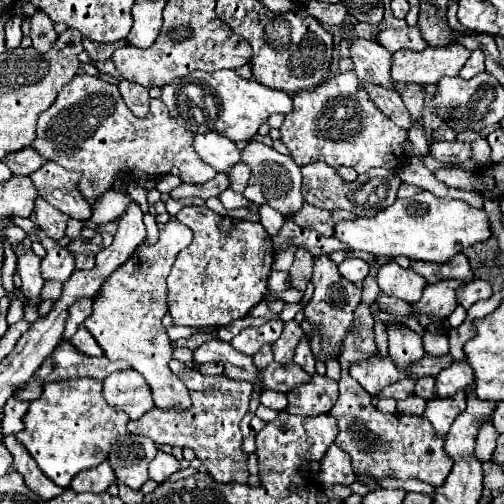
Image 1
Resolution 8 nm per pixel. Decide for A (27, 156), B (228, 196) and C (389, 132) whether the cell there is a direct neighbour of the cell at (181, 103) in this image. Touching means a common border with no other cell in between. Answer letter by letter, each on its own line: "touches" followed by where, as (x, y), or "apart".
A: apart
B: apart
C: touches (292, 106)

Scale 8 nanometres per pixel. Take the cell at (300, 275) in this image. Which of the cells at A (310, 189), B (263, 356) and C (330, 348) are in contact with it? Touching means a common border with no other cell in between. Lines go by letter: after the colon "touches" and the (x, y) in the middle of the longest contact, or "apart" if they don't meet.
A: apart
B: apart
C: touches (312, 269)

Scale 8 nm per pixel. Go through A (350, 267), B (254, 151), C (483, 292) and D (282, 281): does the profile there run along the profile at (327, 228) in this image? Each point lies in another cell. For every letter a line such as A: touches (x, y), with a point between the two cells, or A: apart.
A: apart
B: touches (298, 211)
C: apart
D: apart

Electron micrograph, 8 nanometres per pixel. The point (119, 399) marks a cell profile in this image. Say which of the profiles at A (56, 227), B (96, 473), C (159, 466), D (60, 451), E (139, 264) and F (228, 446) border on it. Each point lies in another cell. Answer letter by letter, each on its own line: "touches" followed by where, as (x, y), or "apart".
A: apart
B: apart
C: apart
D: touches (111, 404)
E: touches (147, 383)
F: touches (142, 415)

